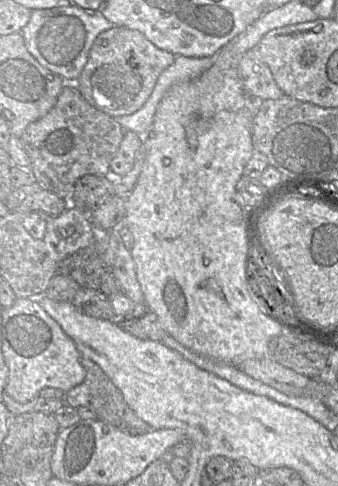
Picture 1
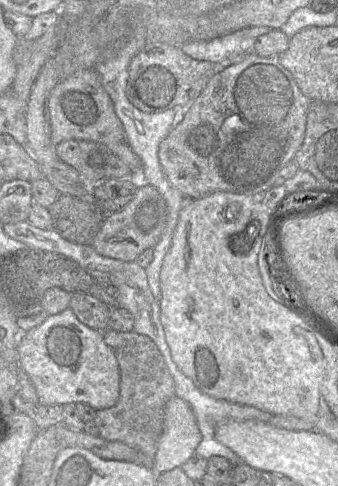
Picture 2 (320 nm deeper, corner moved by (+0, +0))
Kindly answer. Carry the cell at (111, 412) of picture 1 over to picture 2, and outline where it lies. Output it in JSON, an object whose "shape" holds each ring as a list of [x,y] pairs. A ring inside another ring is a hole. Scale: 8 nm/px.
{"shape":[[[106,329],[103,331],[103,338],[117,358],[120,372],[120,396],[114,406],[97,410],[93,421],[99,430],[100,437],[105,440],[119,441],[131,446],[138,451],[135,463],[153,468],[158,441],[164,427],[165,405],[170,398],[175,396],[174,379],[158,347],[148,336],[138,334],[134,331],[119,332]]]}

